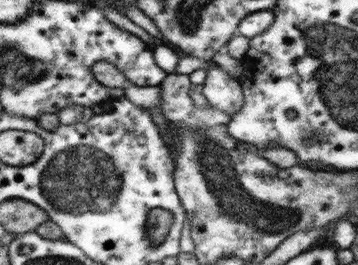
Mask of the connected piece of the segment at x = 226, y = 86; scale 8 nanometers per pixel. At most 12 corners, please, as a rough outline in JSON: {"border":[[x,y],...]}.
{"border":[[212,58],[199,91],[233,116],[243,105],[240,81]]}

